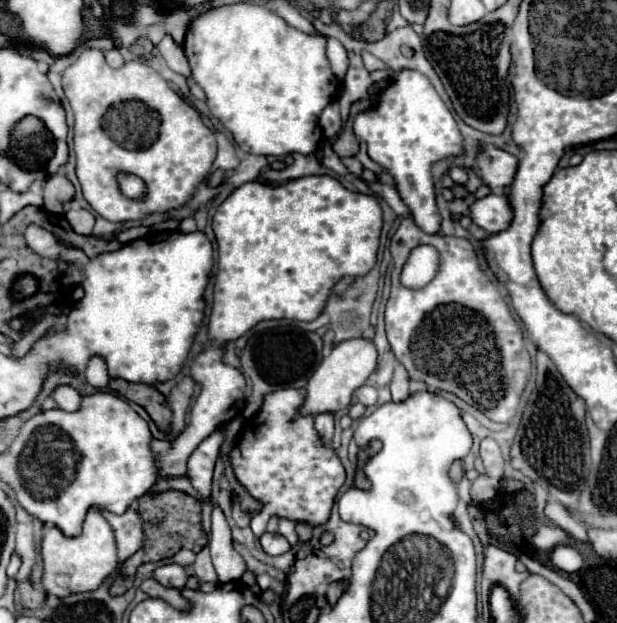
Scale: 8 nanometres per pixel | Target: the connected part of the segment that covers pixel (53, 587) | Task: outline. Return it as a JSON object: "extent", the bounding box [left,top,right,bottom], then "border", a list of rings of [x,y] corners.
{"extent":[43,508,117,598],"border":[[[89,508],[87,518],[83,522],[83,532],[77,538],[67,538],[57,526],[49,528],[43,536],[43,586],[47,594],[55,594],[65,598],[67,594],[91,592],[101,586],[101,582],[117,568],[117,548],[115,548],[115,532],[111,524],[103,518],[97,508]]]}

